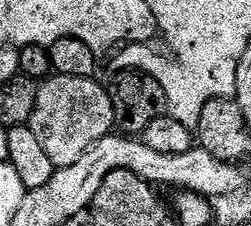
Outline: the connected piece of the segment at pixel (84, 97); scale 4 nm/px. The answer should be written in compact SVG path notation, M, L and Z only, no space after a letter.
M55 74L40 85L29 127L53 166L68 166L115 130L113 100L107 95L107 86L95 78Z

